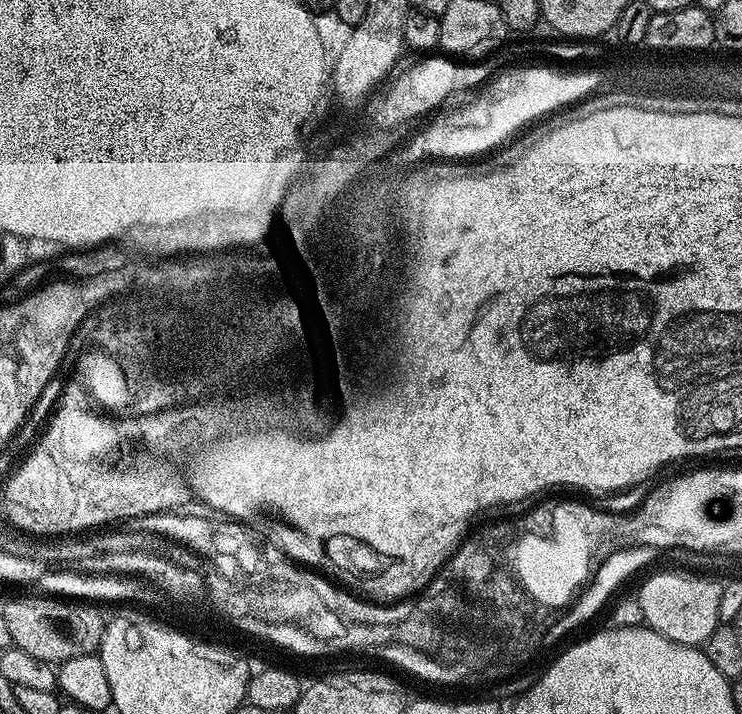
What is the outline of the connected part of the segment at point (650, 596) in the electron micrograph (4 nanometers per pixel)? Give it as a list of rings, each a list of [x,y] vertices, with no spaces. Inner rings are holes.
[[[656,572],[638,593],[638,601],[642,606],[643,623],[653,628],[658,634],[670,638],[679,644],[703,646],[714,634],[716,628],[721,627],[718,614],[718,601],[722,599],[721,581],[707,580],[704,576],[687,576],[684,572]]]

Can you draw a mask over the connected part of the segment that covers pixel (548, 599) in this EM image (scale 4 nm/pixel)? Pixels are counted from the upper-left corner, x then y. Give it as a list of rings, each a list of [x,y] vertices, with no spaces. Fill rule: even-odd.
[[[564,498],[564,508],[556,512],[556,528],[552,528],[548,536],[528,536],[528,540],[520,544],[520,588],[548,608],[560,608],[564,604],[560,608],[563,609],[589,581],[592,556],[598,548],[604,552],[629,548],[628,524],[624,524],[624,520],[628,520],[624,512],[604,512]]]

